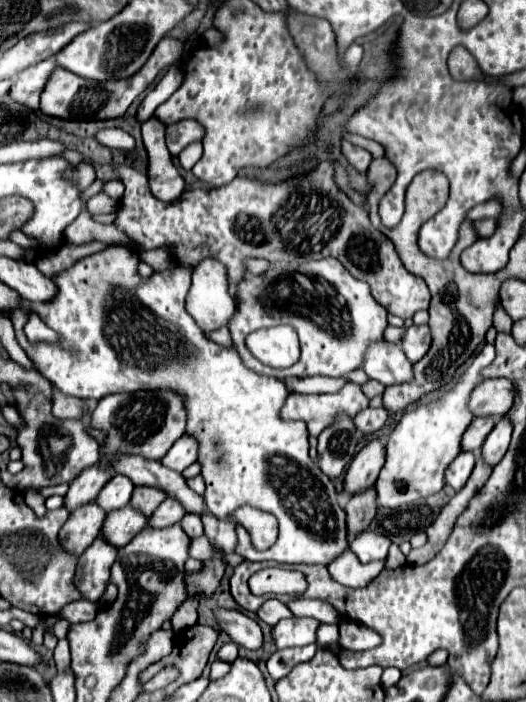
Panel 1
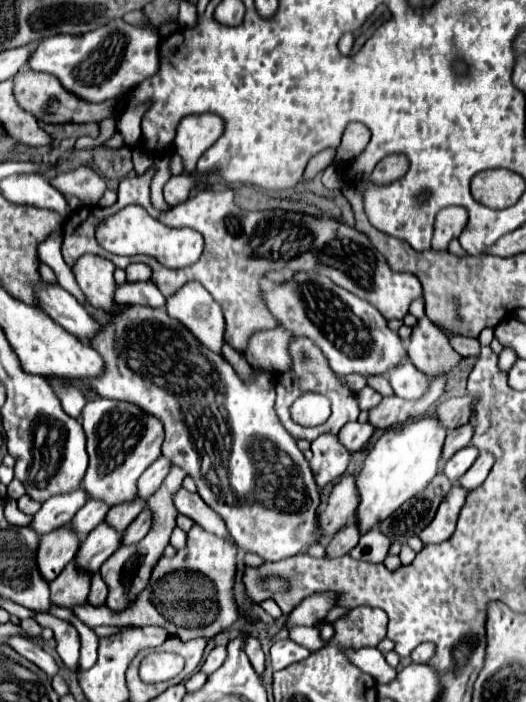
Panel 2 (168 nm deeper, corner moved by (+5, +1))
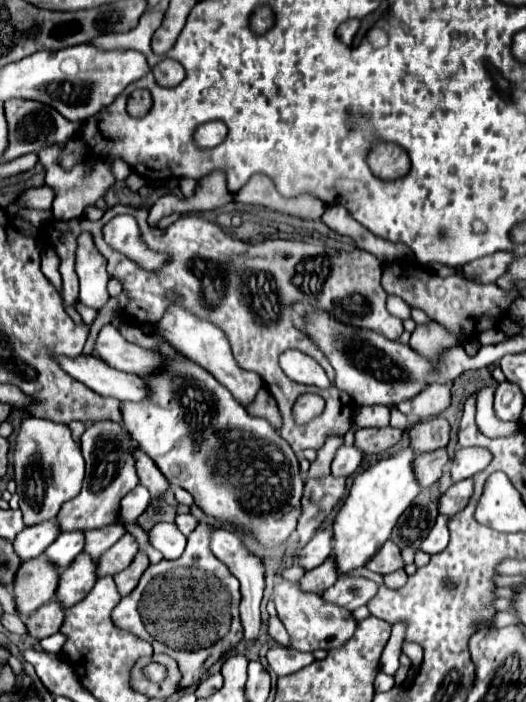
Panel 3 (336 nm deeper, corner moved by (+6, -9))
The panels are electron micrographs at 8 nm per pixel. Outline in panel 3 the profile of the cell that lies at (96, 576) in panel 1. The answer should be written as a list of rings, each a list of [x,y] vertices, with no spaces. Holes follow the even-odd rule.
[[[55,599],[51,603],[45,603],[31,617],[25,619],[27,635],[37,641],[57,633],[61,623],[63,623],[63,607]]]

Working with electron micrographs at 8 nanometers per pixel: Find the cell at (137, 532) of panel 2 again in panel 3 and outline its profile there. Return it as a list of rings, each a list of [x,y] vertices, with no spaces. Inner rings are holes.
[[[125,533],[111,549],[105,551],[105,555],[97,561],[97,577],[99,575],[117,575],[123,571],[133,557],[137,555],[137,541],[133,535]]]

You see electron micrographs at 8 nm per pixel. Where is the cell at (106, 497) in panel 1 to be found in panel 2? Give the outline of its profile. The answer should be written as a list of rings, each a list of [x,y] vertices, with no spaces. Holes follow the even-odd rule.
[[[88,501],[84,509],[76,513],[76,517],[70,521],[70,527],[80,533],[80,537],[86,537],[96,525],[104,521],[108,513],[108,505],[100,505],[100,501]]]

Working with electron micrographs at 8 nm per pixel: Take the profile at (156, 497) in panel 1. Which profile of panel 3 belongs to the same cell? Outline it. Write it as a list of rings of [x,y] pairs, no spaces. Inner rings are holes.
[[[115,523],[111,527],[85,531],[85,547],[83,547],[83,551],[89,553],[93,559],[99,559],[113,543],[117,543],[121,539],[123,533],[125,533],[125,529],[121,525],[115,525]]]

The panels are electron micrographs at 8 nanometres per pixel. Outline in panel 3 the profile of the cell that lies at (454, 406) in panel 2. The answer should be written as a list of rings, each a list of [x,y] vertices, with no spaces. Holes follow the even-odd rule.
[[[391,407],[391,427],[403,427],[403,431],[409,435],[409,447],[415,453],[443,449],[449,443],[451,427],[443,417],[411,423],[401,411],[397,411],[397,407]]]

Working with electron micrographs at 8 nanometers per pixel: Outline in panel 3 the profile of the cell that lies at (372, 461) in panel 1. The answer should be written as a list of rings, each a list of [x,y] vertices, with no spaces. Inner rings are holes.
[[[317,531],[315,537],[297,555],[295,565],[299,565],[303,571],[309,571],[309,569],[319,567],[329,557],[331,543],[333,543],[331,531]]]

